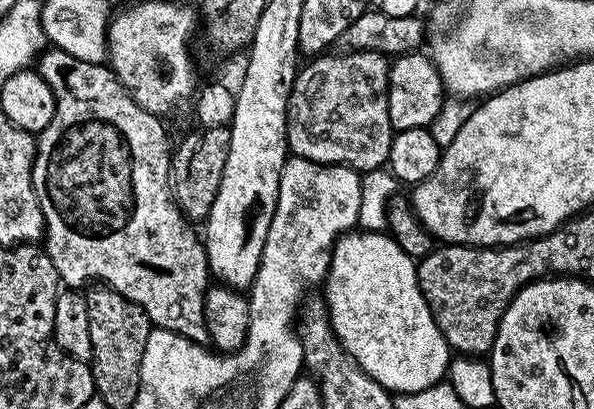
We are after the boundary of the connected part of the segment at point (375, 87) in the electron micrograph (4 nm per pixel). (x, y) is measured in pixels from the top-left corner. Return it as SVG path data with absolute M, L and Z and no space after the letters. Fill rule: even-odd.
M353 51L351 53L328 52L323 56L316 56L311 59L309 66L299 67L296 79L290 92L288 101L288 148L295 157L305 158L311 162L317 162L323 166L348 166L357 172L379 170L387 163L390 156L390 144L394 133L390 124L390 108L388 107L388 67L389 59L378 51Z

